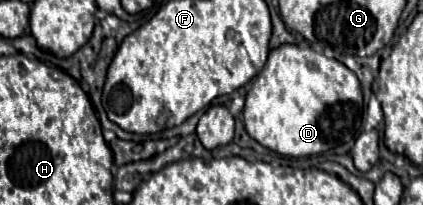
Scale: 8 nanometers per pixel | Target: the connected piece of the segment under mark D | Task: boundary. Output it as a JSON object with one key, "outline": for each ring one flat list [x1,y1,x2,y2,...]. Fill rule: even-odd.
{"outline":[[283,44,269,52,265,66,255,76,243,108,243,124,247,134,261,146,283,156,313,156,335,146,355,140,359,134,359,118,363,110,363,94,357,76,341,62,315,52,311,46]]}

